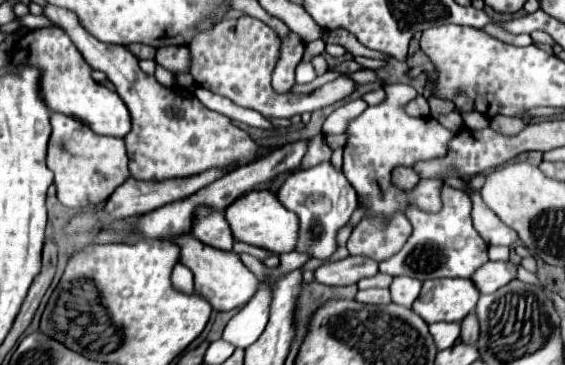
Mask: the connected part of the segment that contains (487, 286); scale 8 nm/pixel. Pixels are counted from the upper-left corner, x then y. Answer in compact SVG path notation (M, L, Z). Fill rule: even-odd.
M487 261L481 269L475 271L471 281L481 293L493 293L505 283L517 277L517 265L513 261Z

